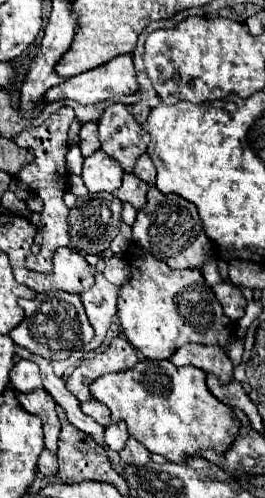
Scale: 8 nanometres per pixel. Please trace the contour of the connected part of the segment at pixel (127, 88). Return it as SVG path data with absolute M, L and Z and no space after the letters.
M129 54L125 56L117 56L111 62L93 68L89 72L77 74L77 78L67 78L63 84L53 86L51 90L47 90L45 102L55 102L55 100L75 100L79 104L99 104L105 100L111 100L119 94L133 94L137 90L137 80L135 80L135 68L133 68L133 60Z

